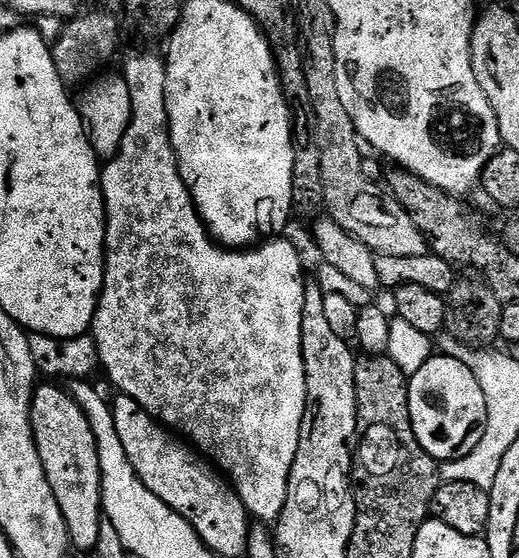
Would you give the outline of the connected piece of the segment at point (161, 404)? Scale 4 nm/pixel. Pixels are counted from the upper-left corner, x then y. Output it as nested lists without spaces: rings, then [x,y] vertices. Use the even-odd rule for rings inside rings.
[[[140,52],[137,56],[132,56],[124,64],[122,75],[124,81],[130,86],[130,106],[132,107],[132,117],[130,118],[130,126],[126,130],[126,138],[122,138],[122,146],[116,155],[111,157],[103,165],[100,173],[100,188],[104,192],[104,288],[100,291],[100,301],[96,307],[96,316],[92,320],[90,335],[98,346],[98,354],[100,355],[100,368],[106,379],[113,384],[117,393],[134,398],[137,406],[148,413],[153,420],[159,420],[165,428],[173,433],[179,434],[191,447],[199,450],[223,475],[231,484],[236,497],[240,499],[246,506],[249,517],[255,518],[260,522],[275,522],[280,519],[282,510],[286,506],[286,498],[288,497],[288,479],[290,478],[290,470],[294,466],[294,458],[298,454],[298,442],[300,441],[300,431],[302,430],[302,422],[304,421],[304,407],[306,406],[306,370],[304,369],[304,351],[302,350],[302,306],[304,305],[304,286],[306,277],[304,277],[304,264],[300,261],[300,252],[288,240],[272,240],[269,244],[261,243],[259,246],[249,247],[247,250],[233,250],[221,246],[217,241],[212,239],[208,232],[204,219],[200,216],[200,212],[196,209],[196,204],[192,201],[192,196],[188,192],[188,187],[184,185],[184,179],[180,176],[180,163],[176,161],[176,151],[172,149],[172,139],[170,138],[170,130],[168,129],[168,115],[166,114],[166,70],[164,69],[165,61],[160,60],[152,52]]]

